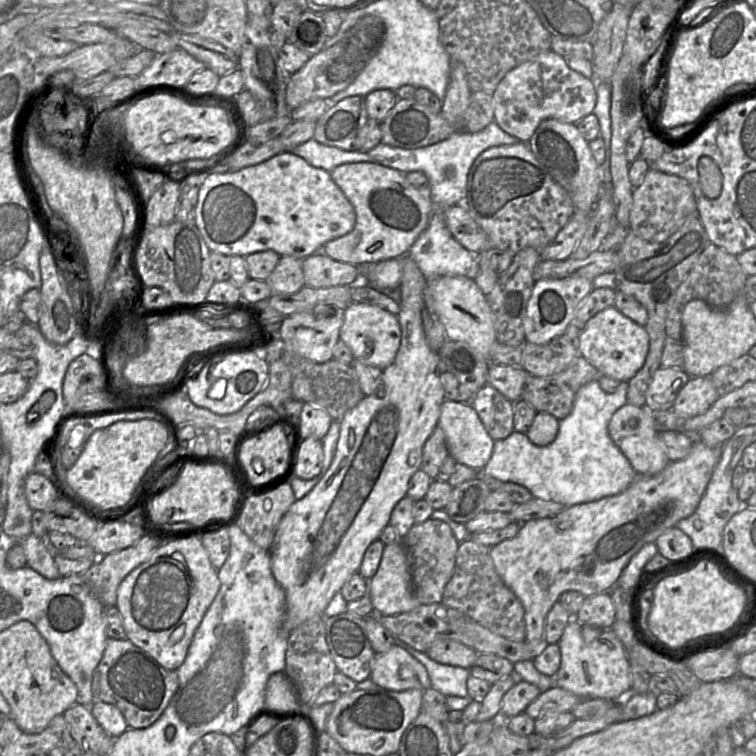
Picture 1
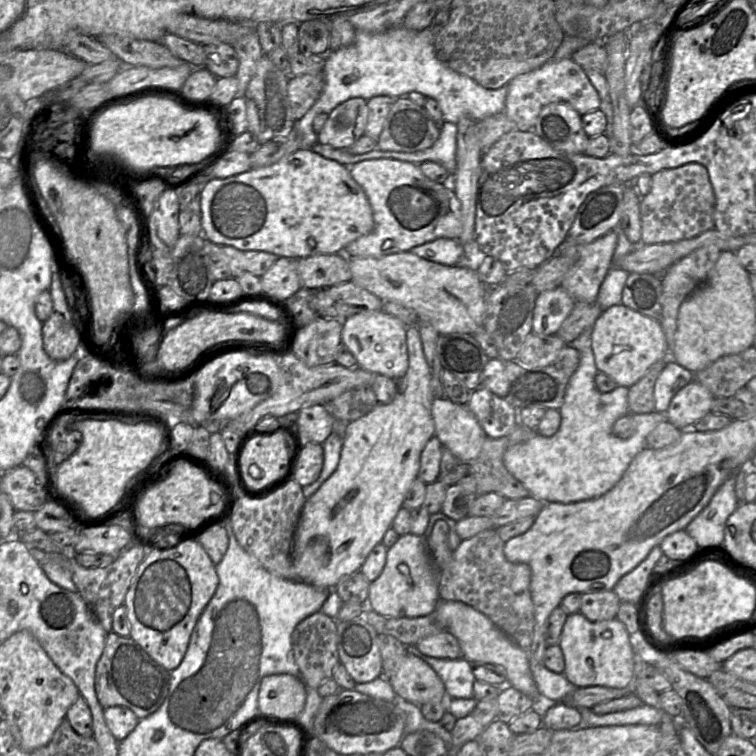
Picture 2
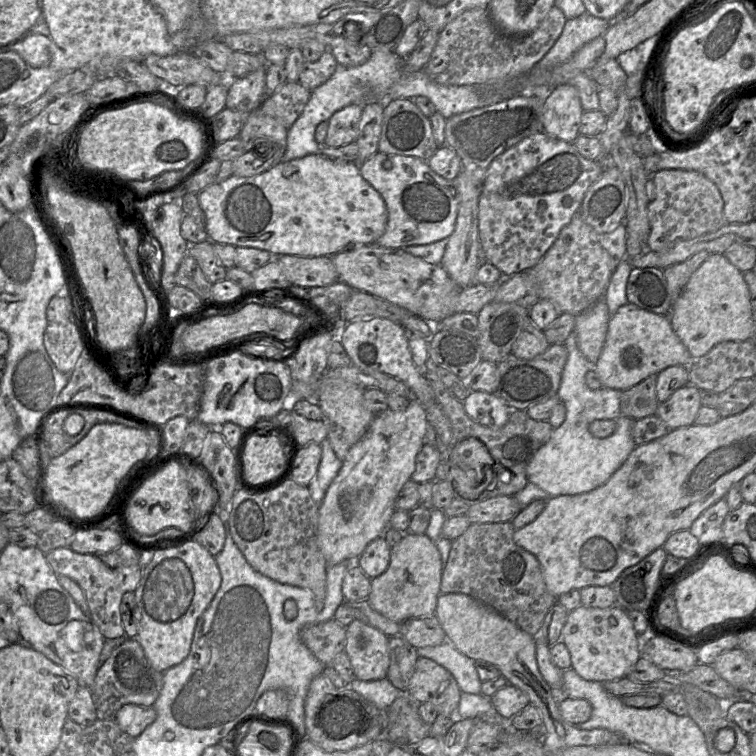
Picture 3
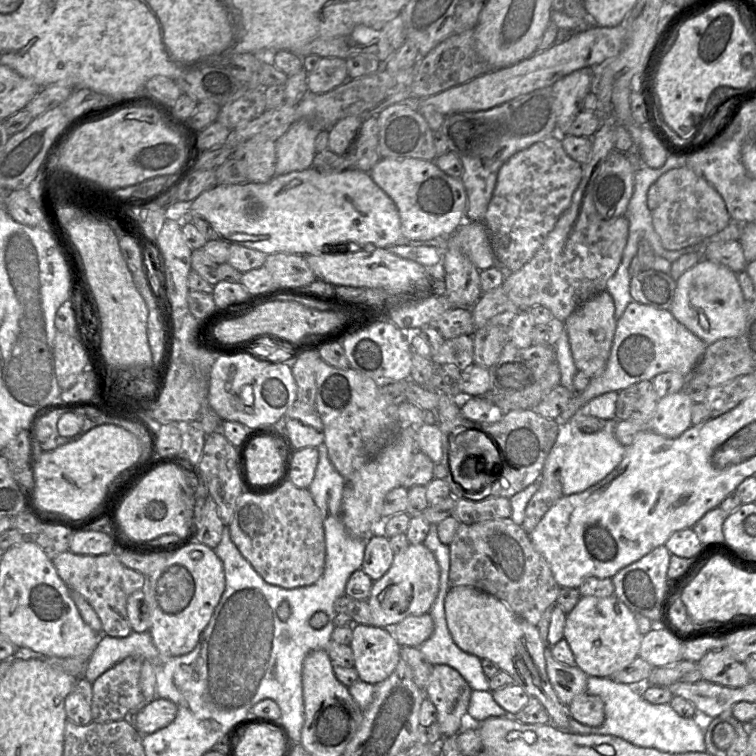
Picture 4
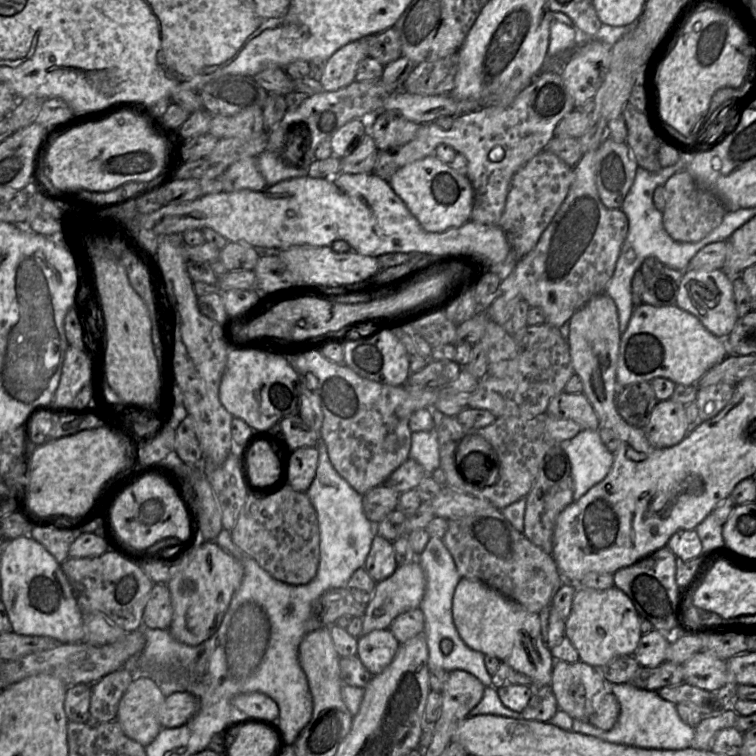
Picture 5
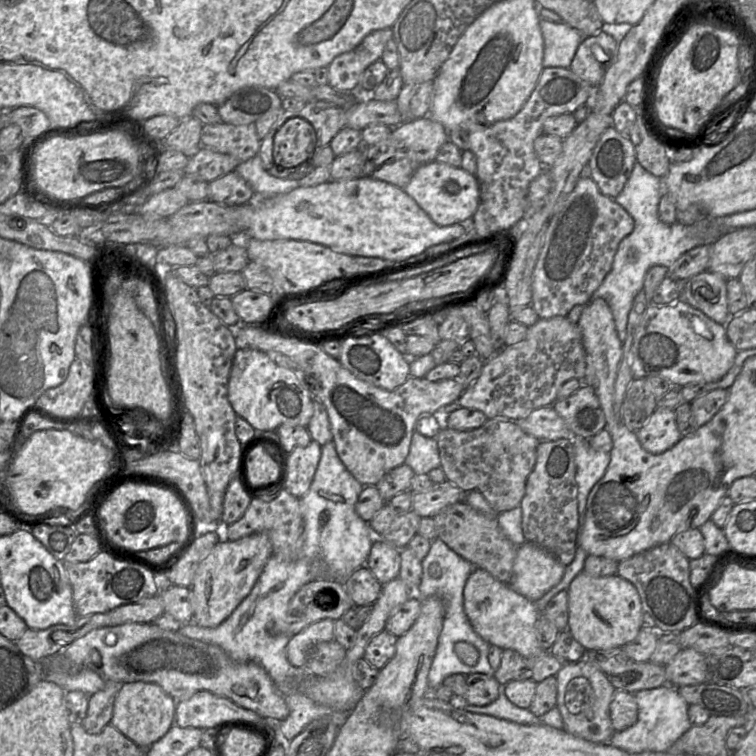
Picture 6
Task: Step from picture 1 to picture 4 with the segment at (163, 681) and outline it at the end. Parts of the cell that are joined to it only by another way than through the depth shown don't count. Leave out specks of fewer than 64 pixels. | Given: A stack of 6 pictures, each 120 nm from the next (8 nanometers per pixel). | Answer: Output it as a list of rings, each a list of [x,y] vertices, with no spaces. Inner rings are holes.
[[[130,656],[118,662],[92,683],[92,717],[100,723],[129,719],[146,703],[140,688],[140,671],[143,660]]]

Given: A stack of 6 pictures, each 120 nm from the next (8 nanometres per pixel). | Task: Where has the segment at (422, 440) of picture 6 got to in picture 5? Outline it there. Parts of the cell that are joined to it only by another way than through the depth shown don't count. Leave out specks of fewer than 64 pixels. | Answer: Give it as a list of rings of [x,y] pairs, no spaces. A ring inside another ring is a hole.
[[[436,428],[430,431],[412,432],[409,457],[422,465],[429,475],[439,468],[440,457]]]

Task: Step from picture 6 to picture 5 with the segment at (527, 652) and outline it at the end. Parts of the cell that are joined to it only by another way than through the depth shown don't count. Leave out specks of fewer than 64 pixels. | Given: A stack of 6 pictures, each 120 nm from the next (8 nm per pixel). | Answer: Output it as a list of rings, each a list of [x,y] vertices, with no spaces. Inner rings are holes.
[[[461,578],[452,599],[454,625],[472,650],[493,656],[528,676],[534,687],[551,685],[556,662],[543,642],[539,614],[529,612],[516,601],[477,579]]]

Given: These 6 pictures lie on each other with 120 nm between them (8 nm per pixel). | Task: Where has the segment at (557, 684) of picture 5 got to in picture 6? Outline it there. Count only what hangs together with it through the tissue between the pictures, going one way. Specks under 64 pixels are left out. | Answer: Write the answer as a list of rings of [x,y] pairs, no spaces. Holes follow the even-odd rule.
[[[584,658],[563,664],[557,678],[557,701],[564,728],[568,733],[594,743],[609,743],[615,730],[610,718],[610,703],[616,692],[609,677]]]

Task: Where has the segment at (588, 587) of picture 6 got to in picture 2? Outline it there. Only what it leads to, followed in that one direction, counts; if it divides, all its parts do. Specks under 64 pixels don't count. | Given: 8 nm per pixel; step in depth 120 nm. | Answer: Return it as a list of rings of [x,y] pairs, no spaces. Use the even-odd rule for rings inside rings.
[[[580,612],[569,614],[563,626],[558,645],[564,655],[565,667],[563,674],[578,688],[589,686],[626,688],[631,686],[634,681],[634,654],[631,636],[624,624],[617,618],[591,622]]]

